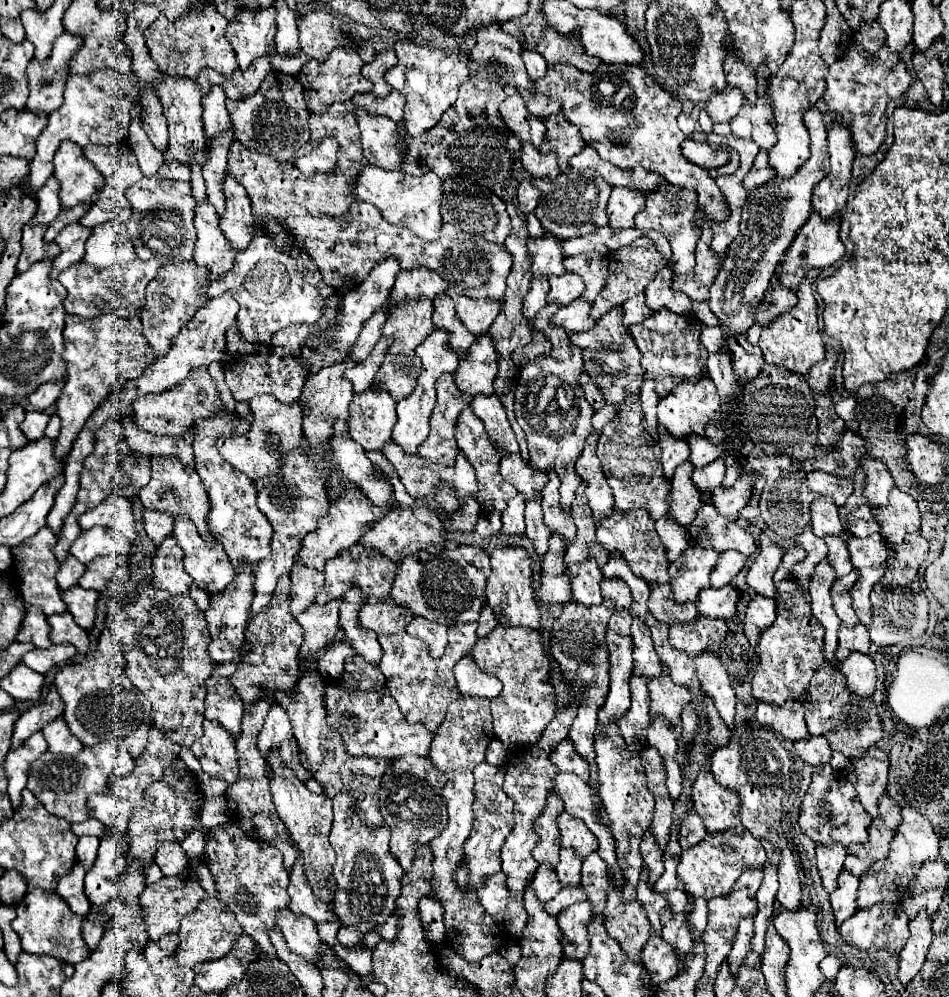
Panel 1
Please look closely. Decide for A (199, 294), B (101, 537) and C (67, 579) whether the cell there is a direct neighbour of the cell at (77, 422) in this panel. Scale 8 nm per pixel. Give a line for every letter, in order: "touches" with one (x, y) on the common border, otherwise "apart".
A: touches (145, 339)
B: apart
C: apart

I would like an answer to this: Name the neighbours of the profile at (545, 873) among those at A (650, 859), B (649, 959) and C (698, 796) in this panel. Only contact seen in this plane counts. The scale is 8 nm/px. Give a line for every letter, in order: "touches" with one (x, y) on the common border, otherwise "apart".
A: apart
B: apart
C: apart

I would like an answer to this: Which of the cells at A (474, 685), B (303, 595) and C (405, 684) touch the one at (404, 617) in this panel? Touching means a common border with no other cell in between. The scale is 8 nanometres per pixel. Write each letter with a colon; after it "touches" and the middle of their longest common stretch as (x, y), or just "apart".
A: apart
B: apart
C: touches (391, 634)

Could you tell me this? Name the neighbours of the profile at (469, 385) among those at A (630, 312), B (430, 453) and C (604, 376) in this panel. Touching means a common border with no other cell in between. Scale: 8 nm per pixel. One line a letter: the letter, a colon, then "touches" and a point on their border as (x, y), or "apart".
A: apart
B: touches (459, 388)
C: apart

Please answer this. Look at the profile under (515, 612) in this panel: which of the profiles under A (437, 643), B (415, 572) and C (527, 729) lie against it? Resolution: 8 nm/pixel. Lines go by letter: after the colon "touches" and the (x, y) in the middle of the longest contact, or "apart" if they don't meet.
A: apart
B: touches (486, 577)
C: touches (518, 625)

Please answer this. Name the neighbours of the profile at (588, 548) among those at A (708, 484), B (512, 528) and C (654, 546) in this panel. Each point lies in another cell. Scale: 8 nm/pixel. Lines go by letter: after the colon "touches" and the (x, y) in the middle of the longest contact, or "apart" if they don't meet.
A: apart
B: apart
C: touches (598, 541)

